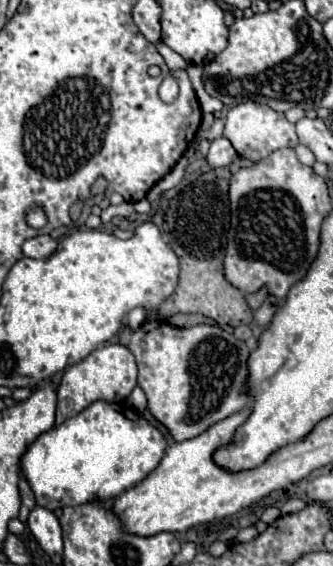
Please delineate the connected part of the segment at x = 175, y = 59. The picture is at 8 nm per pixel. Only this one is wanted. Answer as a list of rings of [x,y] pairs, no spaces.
[[[159,44],[157,46],[157,50],[161,52],[161,56],[165,58],[165,62],[167,62],[167,66],[171,68],[171,70],[185,70],[187,66],[189,66],[189,62],[185,62],[177,52],[173,52],[169,46],[165,46],[165,44]]]

